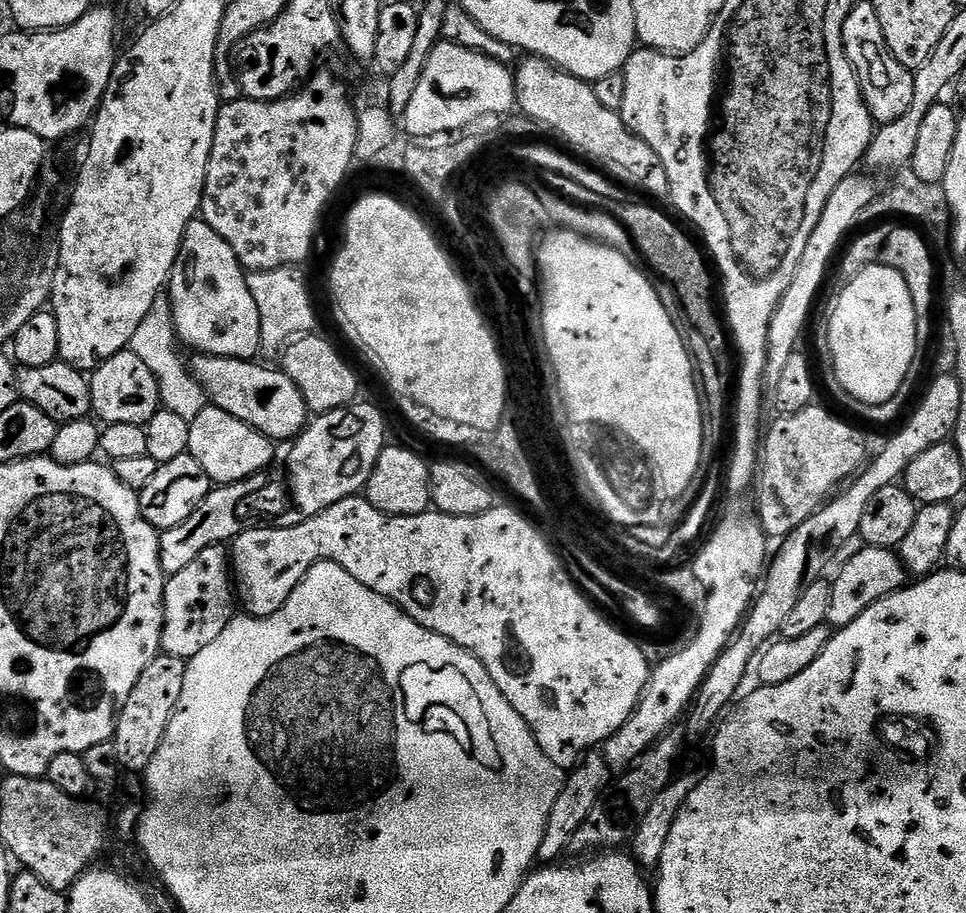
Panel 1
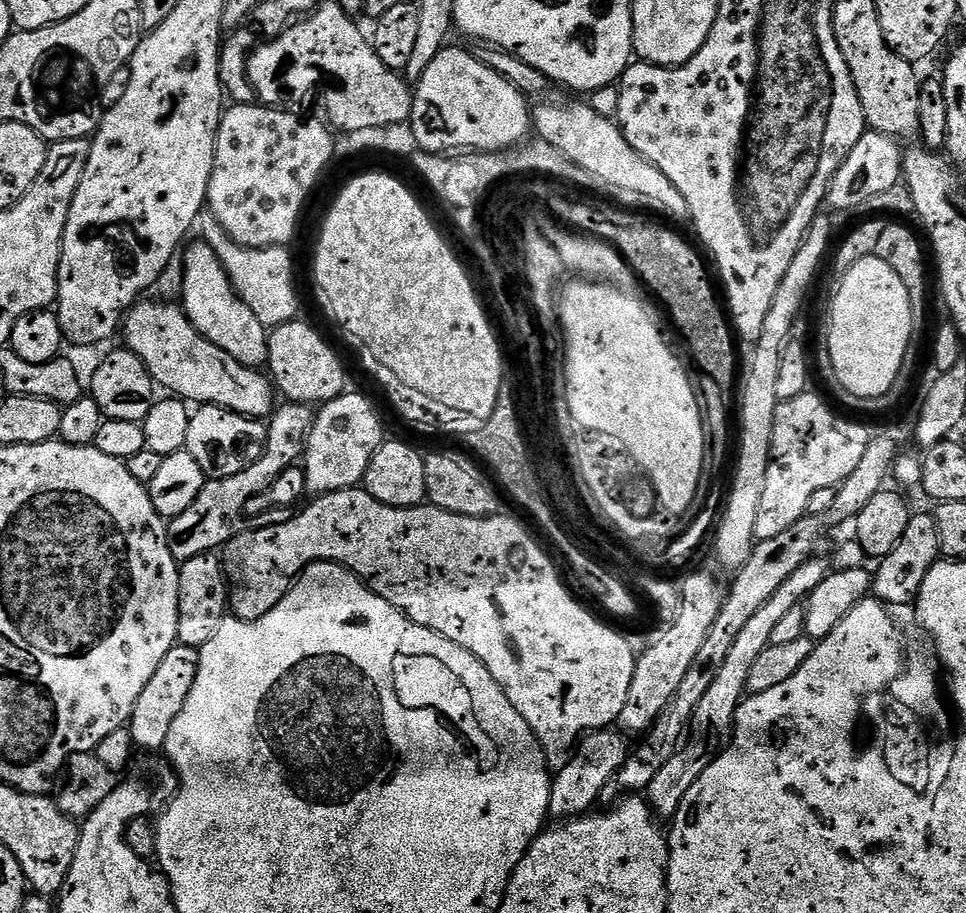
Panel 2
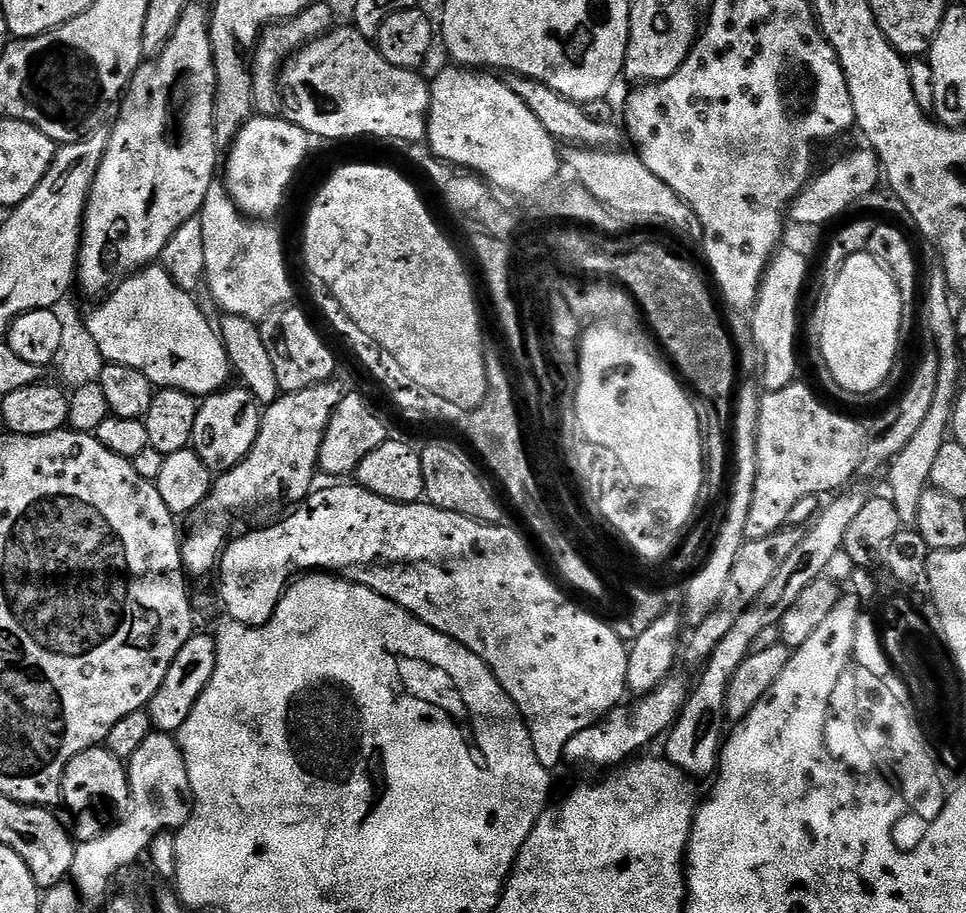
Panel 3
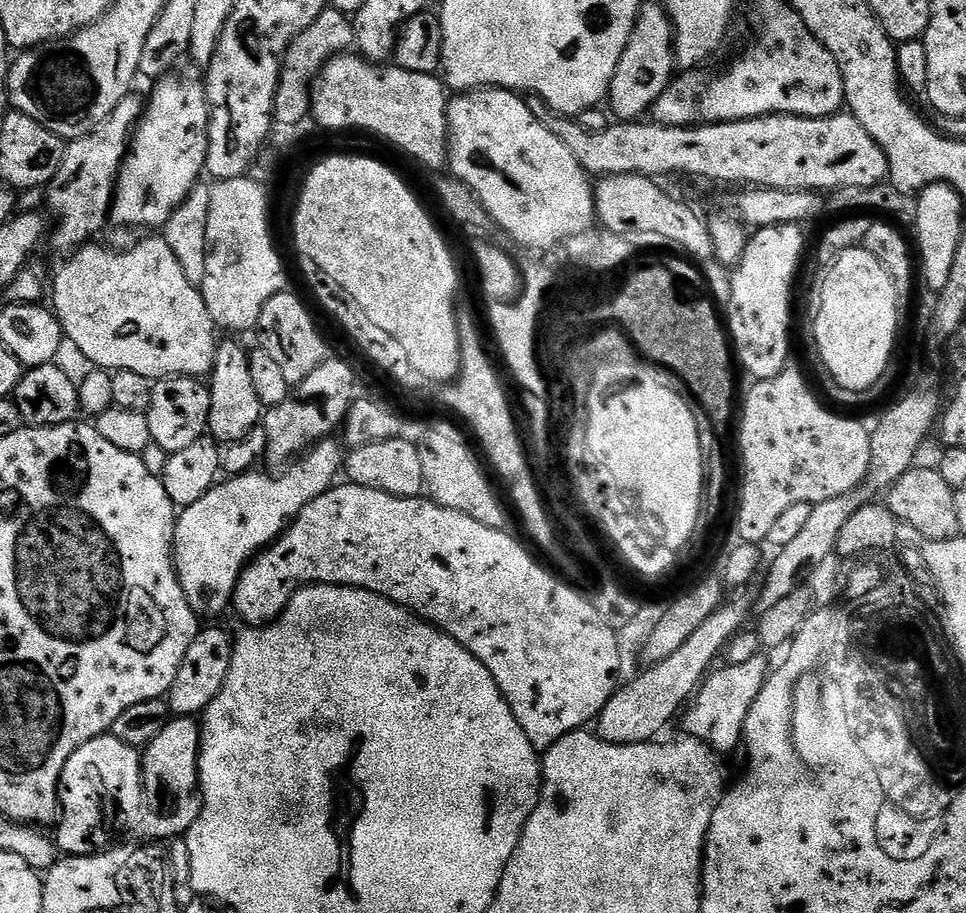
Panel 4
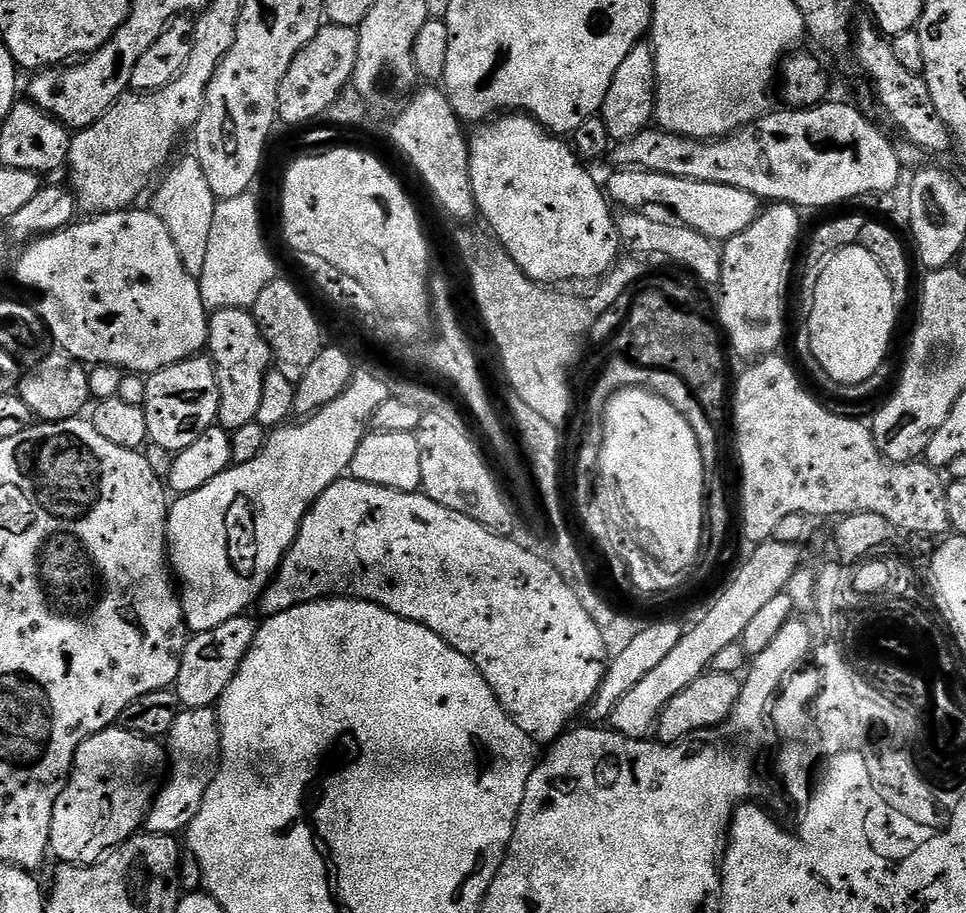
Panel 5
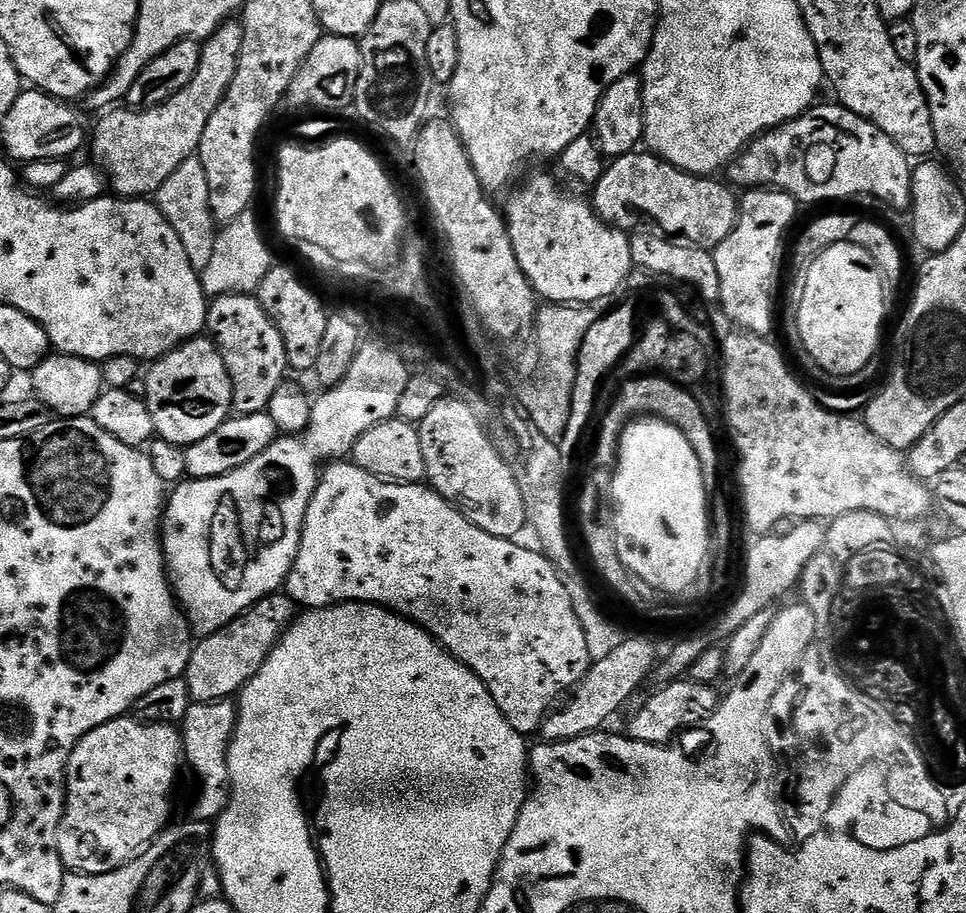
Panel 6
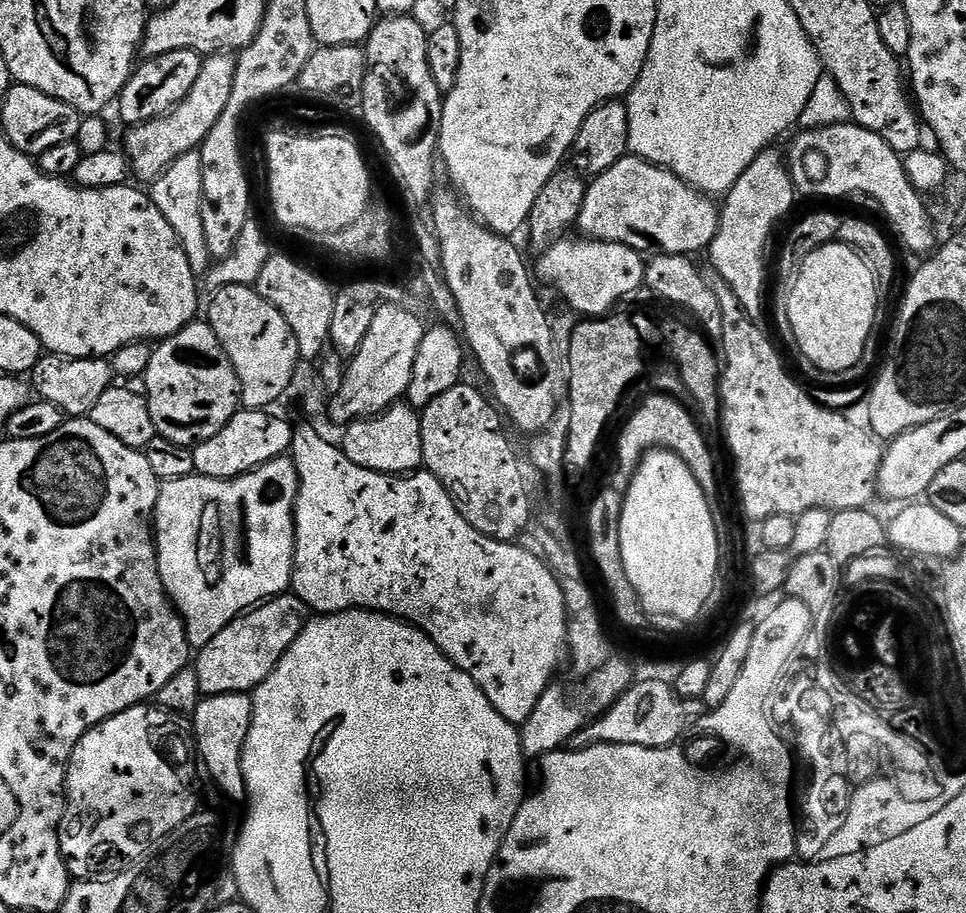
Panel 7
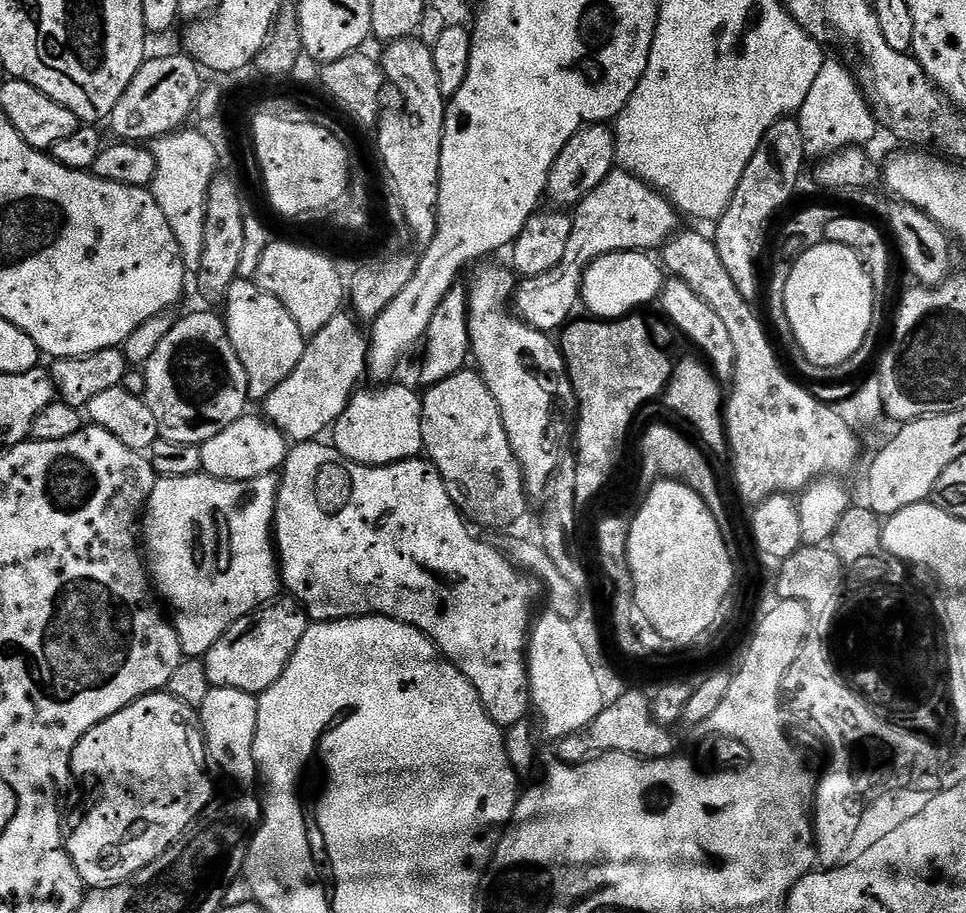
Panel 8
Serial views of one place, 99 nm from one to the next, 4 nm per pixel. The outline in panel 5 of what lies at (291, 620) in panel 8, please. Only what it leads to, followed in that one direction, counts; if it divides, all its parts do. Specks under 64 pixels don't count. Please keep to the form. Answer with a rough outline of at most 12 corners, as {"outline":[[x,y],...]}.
{"outline":[[248,614],[184,645],[174,685],[184,708],[211,708],[256,637]]}

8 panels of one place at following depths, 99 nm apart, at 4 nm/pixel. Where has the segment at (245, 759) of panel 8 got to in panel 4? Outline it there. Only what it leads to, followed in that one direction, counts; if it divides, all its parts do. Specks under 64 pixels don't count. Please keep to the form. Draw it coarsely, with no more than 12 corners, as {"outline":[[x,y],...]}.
{"outline":[[176,716],[142,752],[160,797],[145,841],[183,837],[200,813],[200,734]]}

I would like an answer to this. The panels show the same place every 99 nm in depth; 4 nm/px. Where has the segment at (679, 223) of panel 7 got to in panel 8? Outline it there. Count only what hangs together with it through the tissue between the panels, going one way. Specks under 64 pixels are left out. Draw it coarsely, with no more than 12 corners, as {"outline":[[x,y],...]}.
{"outline":[[612,171],[575,205],[562,262],[516,285],[514,311],[559,333],[584,271],[611,252],[660,250],[671,200]]}

